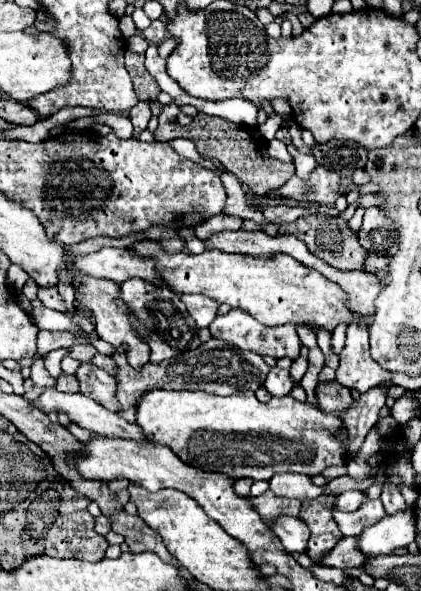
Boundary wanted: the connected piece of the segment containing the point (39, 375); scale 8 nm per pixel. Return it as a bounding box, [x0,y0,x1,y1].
[30,358,56,388]

